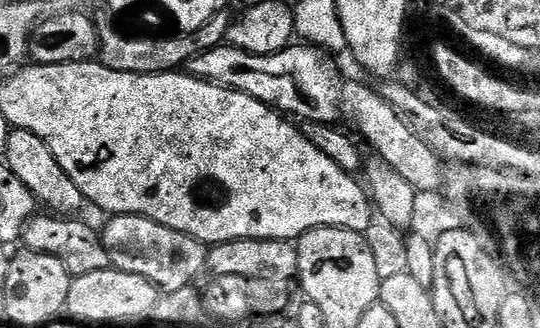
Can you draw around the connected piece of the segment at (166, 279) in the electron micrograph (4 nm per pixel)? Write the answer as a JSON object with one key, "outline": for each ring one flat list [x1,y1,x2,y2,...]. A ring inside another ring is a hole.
{"outline":[[116,215,105,229,102,229,104,247,112,260,111,268,121,269,130,275,142,275,142,279,150,279,150,283,156,285,157,290,164,293,173,293,189,288,192,281,200,272,205,272,208,263,208,249,201,241,190,235,182,235,182,231,174,231,154,219,145,217,130,217,127,215]]}

